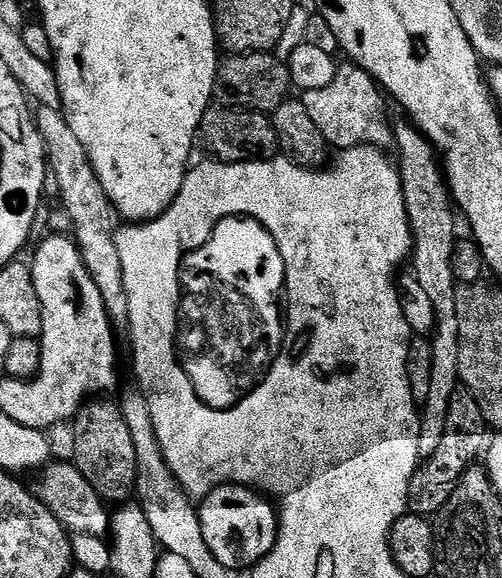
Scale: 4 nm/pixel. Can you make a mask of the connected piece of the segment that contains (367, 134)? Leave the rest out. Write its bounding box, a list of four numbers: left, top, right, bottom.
[302,64,394,151]

